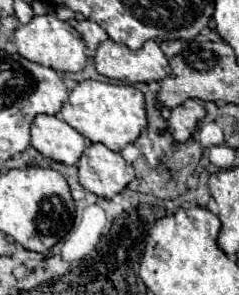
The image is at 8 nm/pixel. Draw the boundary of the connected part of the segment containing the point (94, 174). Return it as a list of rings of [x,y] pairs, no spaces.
[[[91,144],[77,160],[79,184],[101,198],[113,198],[133,178],[129,164],[119,152],[109,150],[103,144]]]

